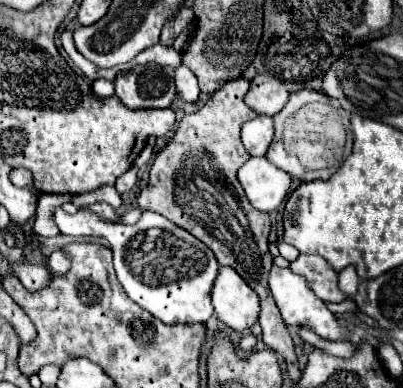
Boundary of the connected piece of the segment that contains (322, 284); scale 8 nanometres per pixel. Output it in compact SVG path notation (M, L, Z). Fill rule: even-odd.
M301 254L295 262L291 262L291 270L299 272L303 276L307 276L313 292L321 298L321 300L329 300L329 302L343 302L349 296L343 294L339 290L337 284L337 272L333 270L331 264L327 264L327 260L323 260L321 256L309 256L309 254Z

